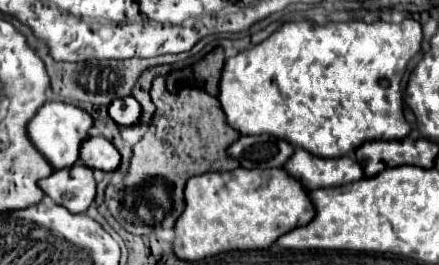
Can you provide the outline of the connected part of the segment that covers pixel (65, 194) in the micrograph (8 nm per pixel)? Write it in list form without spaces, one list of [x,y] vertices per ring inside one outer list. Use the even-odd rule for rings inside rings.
[[[77,162],[73,168],[55,170],[53,176],[43,178],[39,186],[51,200],[65,206],[73,214],[87,212],[97,194],[93,170],[81,162]]]

